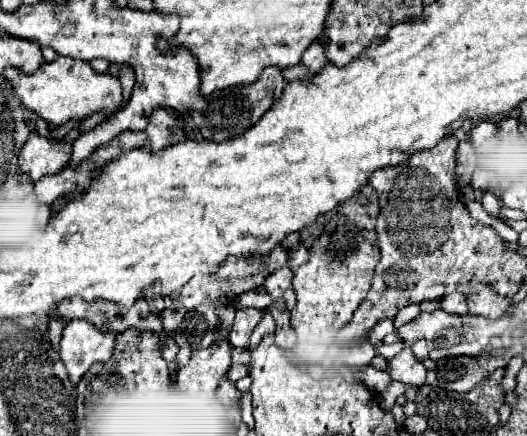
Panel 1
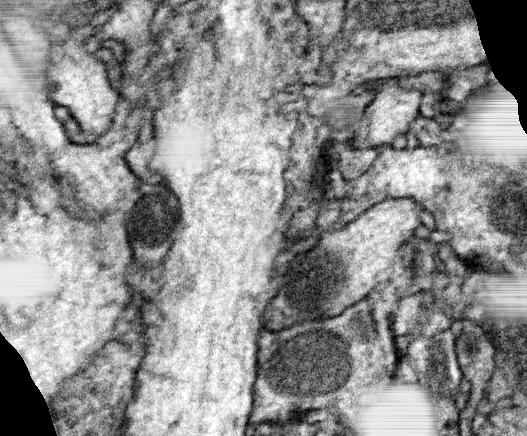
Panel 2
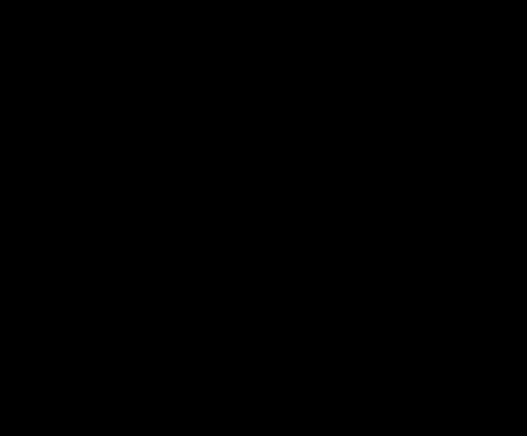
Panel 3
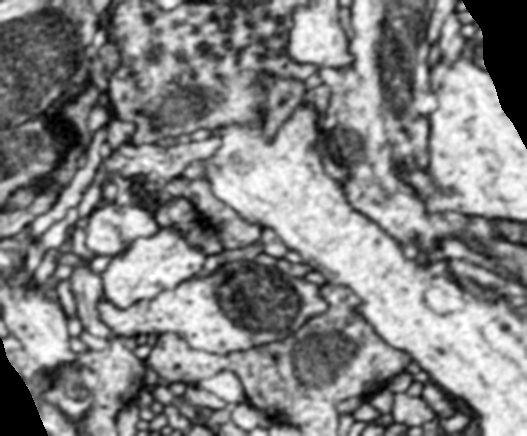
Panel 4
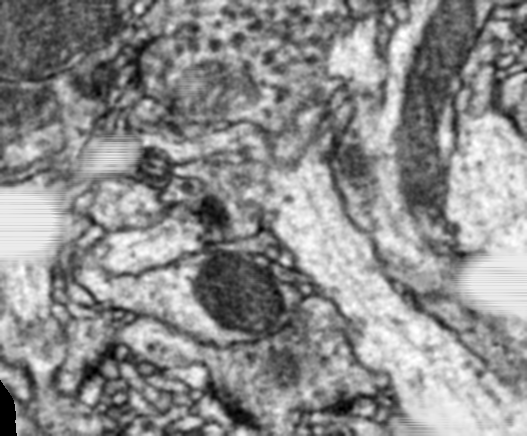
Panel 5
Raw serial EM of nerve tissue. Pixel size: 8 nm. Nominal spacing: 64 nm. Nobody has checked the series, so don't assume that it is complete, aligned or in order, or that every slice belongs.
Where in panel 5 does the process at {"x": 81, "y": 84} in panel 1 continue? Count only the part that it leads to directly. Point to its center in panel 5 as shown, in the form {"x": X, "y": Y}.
{"x": 353, "y": 57}

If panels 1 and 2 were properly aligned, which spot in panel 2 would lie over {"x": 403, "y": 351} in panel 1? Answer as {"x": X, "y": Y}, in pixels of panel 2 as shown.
{"x": 434, "y": 305}

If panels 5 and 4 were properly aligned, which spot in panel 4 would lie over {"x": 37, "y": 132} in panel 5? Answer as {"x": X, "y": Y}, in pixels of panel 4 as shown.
{"x": 24, "y": 179}

